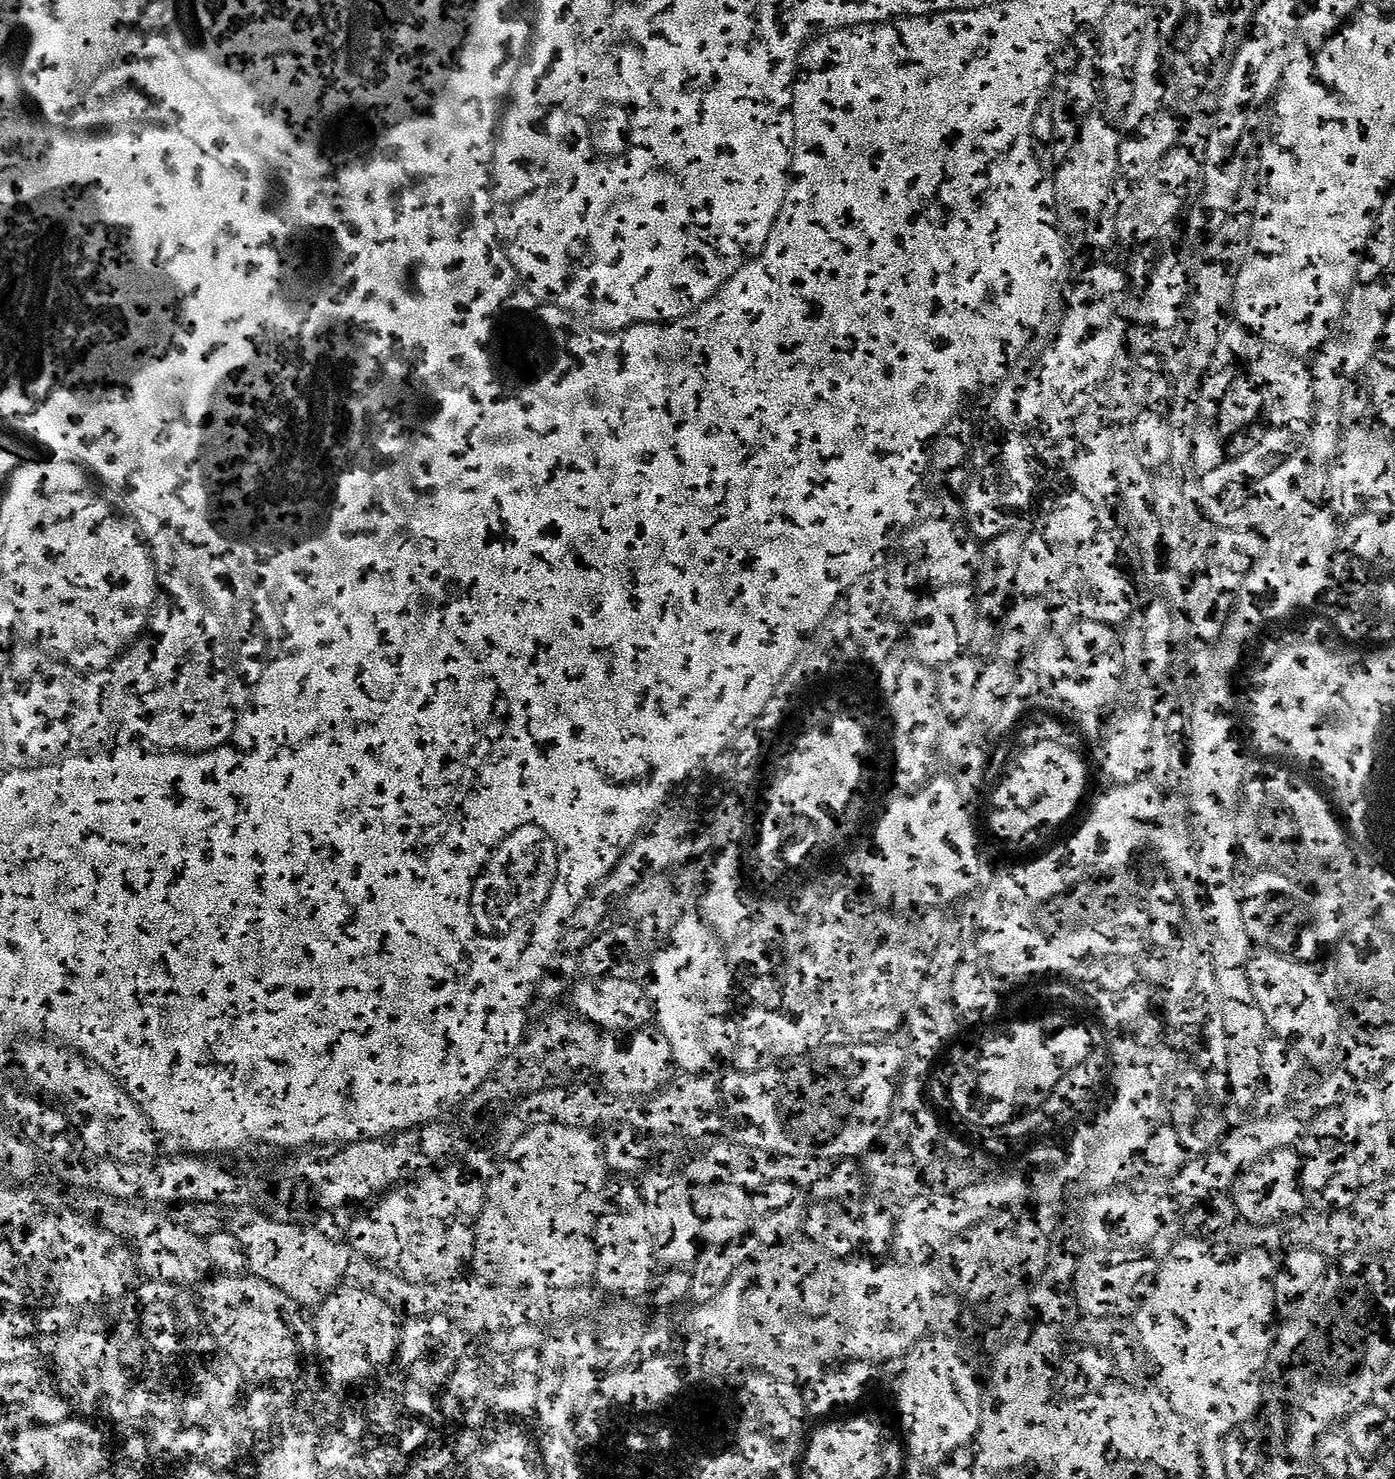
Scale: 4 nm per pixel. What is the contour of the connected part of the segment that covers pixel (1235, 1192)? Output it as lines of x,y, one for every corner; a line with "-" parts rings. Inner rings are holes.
1292,1148
1282,1149
1264,1161
1258,1162
1250,1170
1241,1173
1230,1191
1231,1203
1236,1213
1246,1222
1255,1224
1279,1224
1281,1220
1305,1211
1304,1190
1300,1187
1300,1169
1302,1157

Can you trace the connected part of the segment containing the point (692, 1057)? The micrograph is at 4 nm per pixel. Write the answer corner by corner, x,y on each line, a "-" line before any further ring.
685,914
674,926
666,943
655,953
652,964
650,995
654,1009
654,1020
658,1030
666,1034
670,1042
673,1065
684,1074
708,1074
721,1067
724,1059
736,1050
737,1021
732,1020
732,992
734,981
728,965
725,945
699,915

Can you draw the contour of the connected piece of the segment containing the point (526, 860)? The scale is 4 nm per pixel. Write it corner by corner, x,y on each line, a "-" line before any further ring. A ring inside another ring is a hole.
536,824
514,830
514,834
510,834
500,843
500,847
488,860
488,865
484,867
484,871
472,887
472,917
476,923
476,929
483,936
508,935
517,924
527,920
548,901
548,895
552,892
557,874
558,850
556,843
546,834
546,830
542,830

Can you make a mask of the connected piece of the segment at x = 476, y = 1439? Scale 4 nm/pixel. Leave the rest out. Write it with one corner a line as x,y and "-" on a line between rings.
522,1350
515,1354
497,1356
491,1361
481,1395
474,1402
473,1409
470,1410
470,1414
464,1421
464,1426
468,1430
455,1441
456,1456
459,1461
466,1462
477,1452
484,1440
484,1436
480,1432
487,1426
490,1416
531,1419
535,1415
540,1374
541,1360
537,1350

